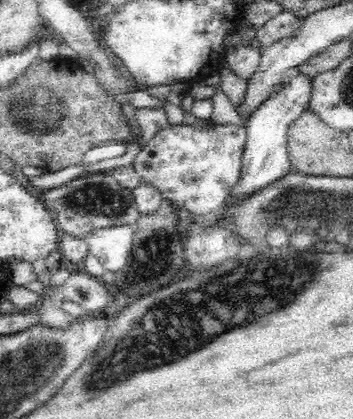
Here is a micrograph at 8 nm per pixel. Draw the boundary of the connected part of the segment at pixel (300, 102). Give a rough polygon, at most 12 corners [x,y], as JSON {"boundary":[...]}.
{"boundary":[[300,70],[246,123],[246,201],[290,172],[287,131],[308,110],[314,77]]}

